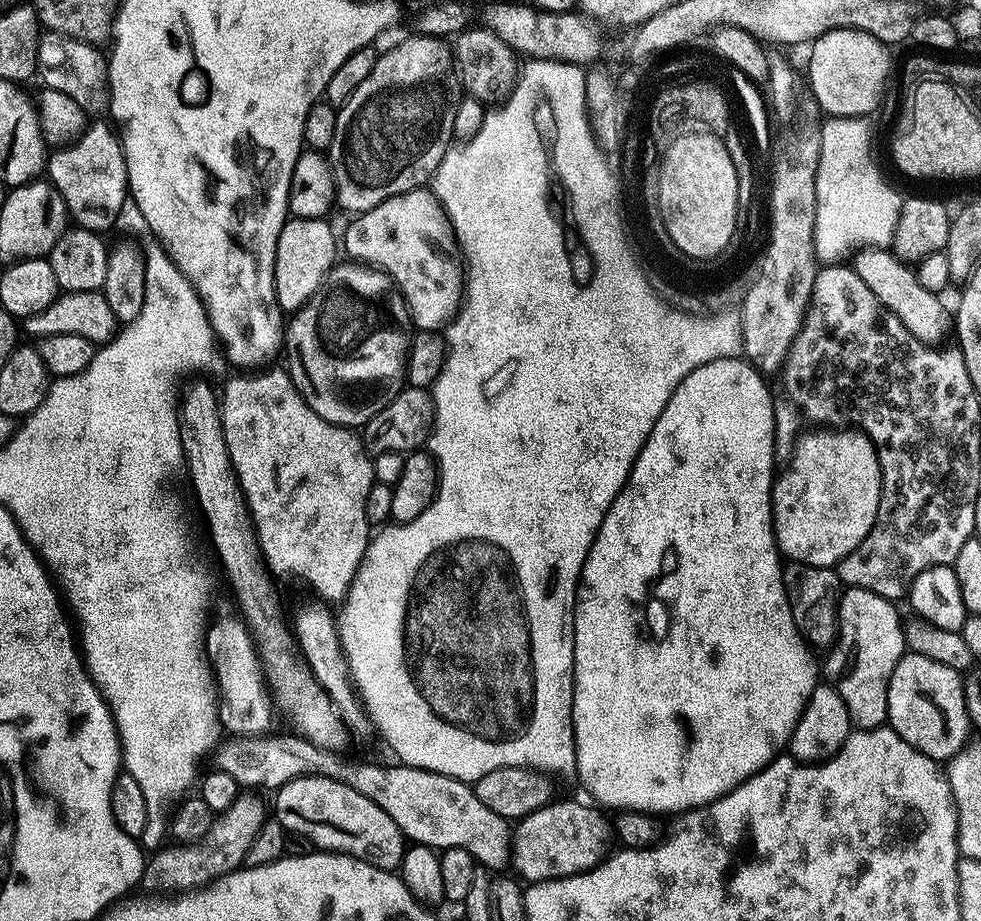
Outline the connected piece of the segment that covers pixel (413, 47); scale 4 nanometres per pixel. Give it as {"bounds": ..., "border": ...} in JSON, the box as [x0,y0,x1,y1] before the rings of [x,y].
{"bounds":[326,34,458,214],"border":[[[413,34],[409,40],[404,40],[401,44],[394,45],[389,52],[381,51],[377,55],[374,62],[374,70],[370,70],[370,75],[362,82],[362,86],[358,86],[358,90],[354,90],[354,94],[350,94],[350,98],[346,103],[339,105],[336,113],[334,142],[330,142],[326,155],[329,164],[332,165],[332,177],[336,187],[336,204],[338,208],[341,208],[344,212],[352,212],[351,214],[368,214],[371,213],[373,208],[379,208],[382,202],[394,200],[398,194],[406,194],[407,192],[423,189],[431,181],[442,162],[442,158],[446,154],[446,150],[454,140],[454,118],[456,117],[458,95],[456,96],[457,81],[454,79],[454,76],[454,81],[452,81],[451,75],[453,76],[453,73],[450,71],[449,49],[441,39],[434,36]]]}

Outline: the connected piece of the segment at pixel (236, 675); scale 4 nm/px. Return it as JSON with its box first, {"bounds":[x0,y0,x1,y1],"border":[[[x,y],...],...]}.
{"bounds":[202,618,268,738],"border":[[[238,618],[238,620],[216,620],[213,622],[212,625],[207,625],[206,628],[206,635],[203,637],[202,640],[202,647],[208,657],[208,663],[212,667],[212,675],[216,678],[216,686],[218,689],[218,720],[219,723],[222,725],[223,731],[225,733],[233,732],[231,735],[236,738],[249,738],[252,736],[260,736],[261,733],[264,731],[264,715],[267,714],[268,708],[264,705],[264,672],[260,669],[260,658],[262,662],[262,656],[256,653],[256,648],[252,645],[252,639],[254,639],[253,633],[250,631],[250,628],[247,623],[243,619]]]}

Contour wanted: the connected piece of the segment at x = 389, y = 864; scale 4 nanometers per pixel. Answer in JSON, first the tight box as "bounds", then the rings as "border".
{"bounds":[274,776,406,869],"border":[[[303,776],[275,789],[274,796],[274,816],[285,833],[306,834],[313,846],[326,852],[343,852],[346,856],[365,860],[379,868],[399,869],[406,838],[398,826],[394,826],[394,818],[390,818],[382,806],[374,806],[370,798],[358,794],[358,790],[330,778]]]}

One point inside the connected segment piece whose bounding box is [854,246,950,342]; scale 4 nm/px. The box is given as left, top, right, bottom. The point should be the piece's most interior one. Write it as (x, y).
(894, 282)

